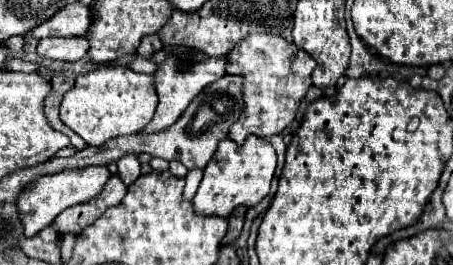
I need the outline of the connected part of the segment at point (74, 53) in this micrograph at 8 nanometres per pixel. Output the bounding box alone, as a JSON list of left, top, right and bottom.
[37,37,89,61]

